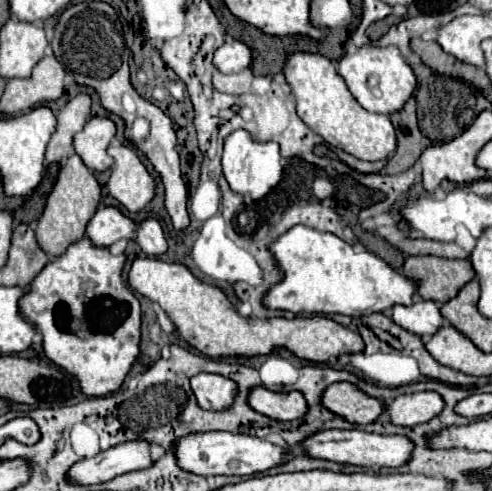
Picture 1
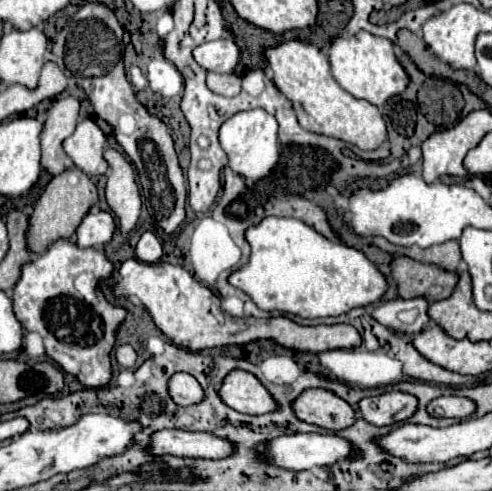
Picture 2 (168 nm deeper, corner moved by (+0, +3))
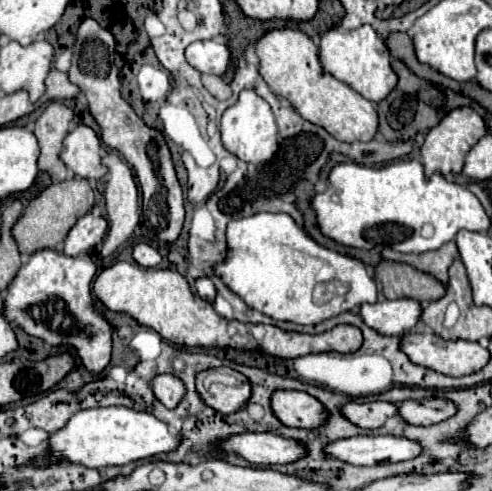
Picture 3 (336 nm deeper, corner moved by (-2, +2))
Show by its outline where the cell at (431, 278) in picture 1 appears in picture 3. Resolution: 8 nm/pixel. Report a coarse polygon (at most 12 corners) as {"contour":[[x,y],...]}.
{"contour":[[381,260],[375,280],[387,300],[433,302],[445,286],[409,264]]}

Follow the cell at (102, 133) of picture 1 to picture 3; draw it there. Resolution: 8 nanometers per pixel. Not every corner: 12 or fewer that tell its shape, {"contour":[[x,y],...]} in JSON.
{"contour":[[79,124],[63,140],[59,158],[75,176],[99,180],[107,174],[101,142]]}

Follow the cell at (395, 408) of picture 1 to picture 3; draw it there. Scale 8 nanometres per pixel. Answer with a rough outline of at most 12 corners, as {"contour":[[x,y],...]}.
{"contour":[[347,402],[339,412],[359,428],[375,430],[397,416],[391,402]]}

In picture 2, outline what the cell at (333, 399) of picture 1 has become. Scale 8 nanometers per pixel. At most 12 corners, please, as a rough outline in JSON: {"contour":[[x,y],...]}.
{"contour":[[307,389],[293,403],[301,421],[345,429],[353,407],[329,389]]}

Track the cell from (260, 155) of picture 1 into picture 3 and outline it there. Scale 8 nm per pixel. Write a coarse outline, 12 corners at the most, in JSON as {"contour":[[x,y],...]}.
{"contour":[[253,90],[223,112],[221,142],[243,162],[277,150],[271,106]]}

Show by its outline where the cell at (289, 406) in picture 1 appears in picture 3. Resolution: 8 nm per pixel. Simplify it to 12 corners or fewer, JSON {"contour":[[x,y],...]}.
{"contour":[[231,368],[195,376],[199,398],[221,414],[251,396],[249,380]]}

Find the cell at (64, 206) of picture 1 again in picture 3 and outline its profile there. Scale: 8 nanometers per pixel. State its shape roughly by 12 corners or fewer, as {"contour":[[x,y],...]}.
{"contour":[[83,178],[47,186],[11,228],[19,252],[57,248],[93,208]]}

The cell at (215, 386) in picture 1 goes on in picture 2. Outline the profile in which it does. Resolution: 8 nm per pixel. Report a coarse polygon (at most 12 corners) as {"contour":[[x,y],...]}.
{"contour":[[189,373],[169,381],[173,401],[197,405],[205,399],[199,381]]}

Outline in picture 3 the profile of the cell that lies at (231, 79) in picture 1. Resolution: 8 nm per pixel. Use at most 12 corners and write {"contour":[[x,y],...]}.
{"contour":[[201,76],[203,86],[217,98],[227,100],[231,86],[221,76]]}

